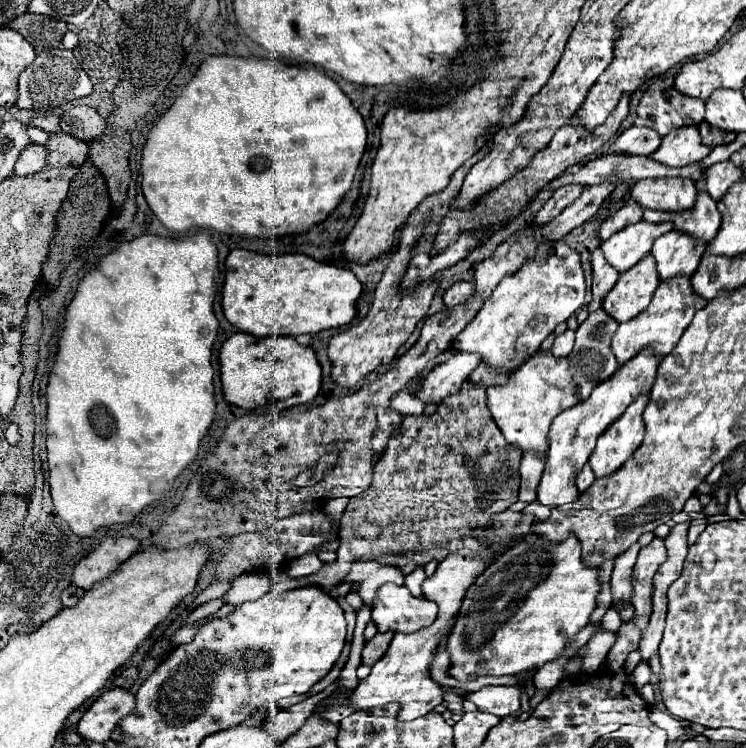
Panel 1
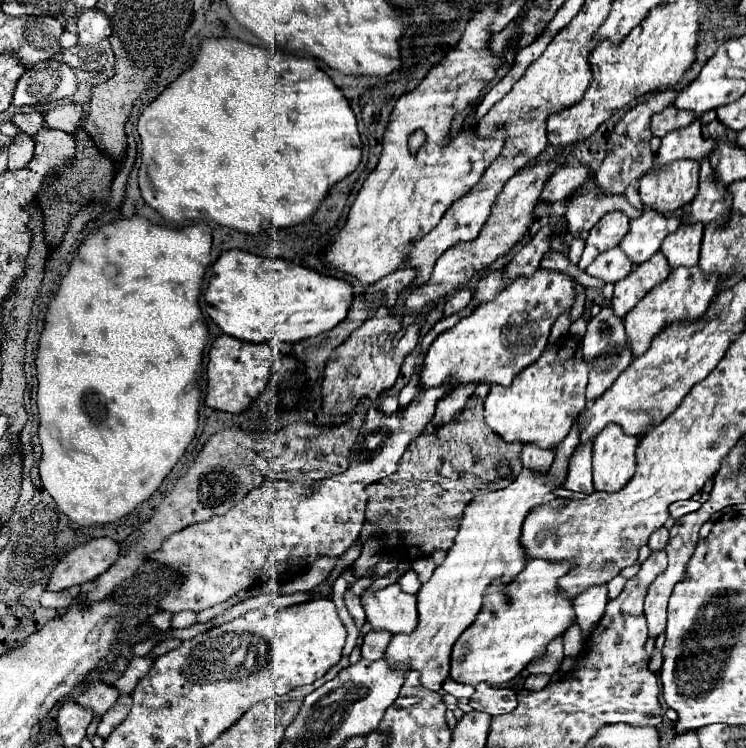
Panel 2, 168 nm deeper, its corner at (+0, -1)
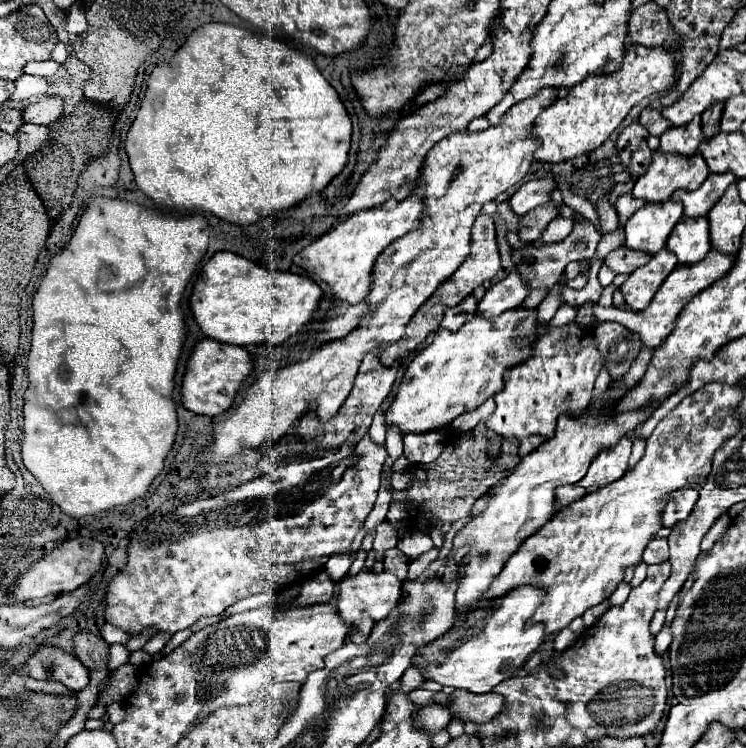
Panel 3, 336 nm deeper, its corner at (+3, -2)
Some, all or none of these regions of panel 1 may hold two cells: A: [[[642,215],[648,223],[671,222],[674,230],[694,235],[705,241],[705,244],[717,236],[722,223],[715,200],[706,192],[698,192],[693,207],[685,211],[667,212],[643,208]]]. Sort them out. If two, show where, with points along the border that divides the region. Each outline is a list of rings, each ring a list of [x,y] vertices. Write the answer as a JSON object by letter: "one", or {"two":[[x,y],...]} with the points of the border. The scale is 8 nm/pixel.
{"A":"one"}

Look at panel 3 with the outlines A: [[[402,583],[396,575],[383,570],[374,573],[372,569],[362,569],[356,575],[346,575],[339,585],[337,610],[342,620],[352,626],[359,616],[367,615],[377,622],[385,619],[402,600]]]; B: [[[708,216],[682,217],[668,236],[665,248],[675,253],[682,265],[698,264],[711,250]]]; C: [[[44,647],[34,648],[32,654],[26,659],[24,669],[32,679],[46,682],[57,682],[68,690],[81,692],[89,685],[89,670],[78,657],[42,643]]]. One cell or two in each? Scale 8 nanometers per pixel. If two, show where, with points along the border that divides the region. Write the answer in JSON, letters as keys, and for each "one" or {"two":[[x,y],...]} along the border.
{"A":"one","B":"one","C":"one"}

